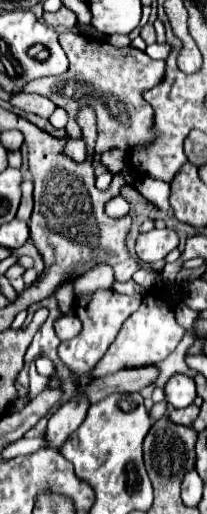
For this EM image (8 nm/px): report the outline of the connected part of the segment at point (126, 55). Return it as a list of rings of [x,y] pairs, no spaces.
[[[76,31],[60,33],[60,45],[70,59],[68,73],[60,77],[42,77],[26,83],[24,93],[38,93],[48,97],[56,107],[66,109],[68,125],[66,135],[72,139],[82,139],[82,131],[76,125],[76,113],[82,105],[92,105],[98,117],[98,141],[94,153],[106,153],[110,149],[122,149],[130,153],[138,145],[150,145],[156,141],[154,133],[154,111],[142,99],[142,91],[156,87],[166,73],[166,61],[150,59],[144,51],[134,47],[118,49],[104,39],[90,39],[78,35]]]

